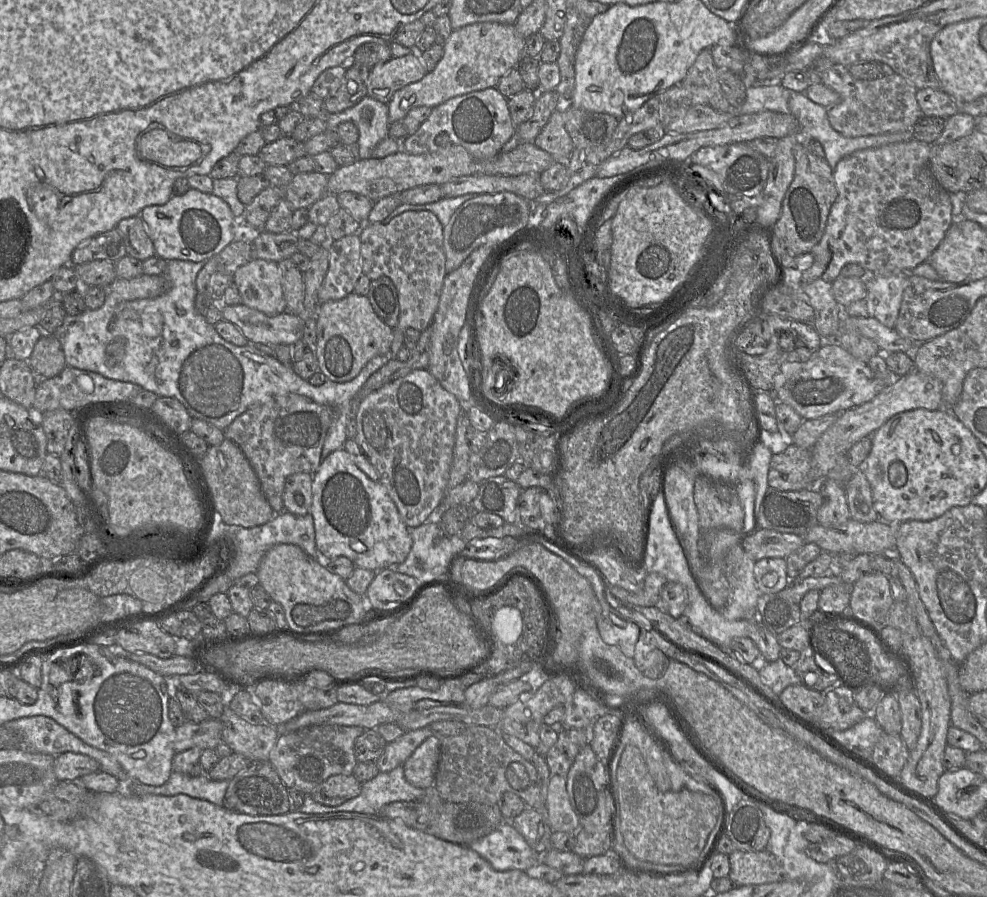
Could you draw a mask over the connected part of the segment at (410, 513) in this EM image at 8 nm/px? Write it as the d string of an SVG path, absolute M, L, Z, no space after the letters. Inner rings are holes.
M416 369L365 397L357 410L355 441L366 454L395 503L400 517L409 527L417 527L439 512L447 494L447 483L453 460L455 432L462 406L459 400L446 391L428 369Z

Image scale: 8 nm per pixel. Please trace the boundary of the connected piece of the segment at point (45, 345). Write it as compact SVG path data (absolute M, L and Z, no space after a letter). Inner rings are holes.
M53 334L40 337L27 361L39 378L55 377L66 367L62 346Z

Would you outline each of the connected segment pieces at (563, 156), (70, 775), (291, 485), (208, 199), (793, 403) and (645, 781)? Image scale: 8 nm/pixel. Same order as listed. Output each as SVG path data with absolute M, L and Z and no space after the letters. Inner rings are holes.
M561 108L555 110L548 123L536 137L534 144L551 154L555 160L568 160L574 144L565 128Z
M67 752L54 760L54 773L59 781L73 782L98 771L101 771L100 764L84 754Z
M296 473L288 476L283 490L286 511L302 516L310 513L313 499L313 474Z
M192 188L184 195L172 196L165 204L143 208L139 216L153 242L155 255L167 261L207 261L240 236L240 222L229 205L212 193Z
M824 341L824 344L809 360L787 363L787 368L786 371L780 371L775 376L774 397L776 402L791 406L803 420L817 419L832 413L842 413L866 403L887 387L885 381L874 376L867 363L855 358L836 341Z
M632 745L619 746L612 763L616 795L616 849L630 870L671 875L697 869L710 851L720 825L720 805L715 795L690 790L660 791L641 751Z

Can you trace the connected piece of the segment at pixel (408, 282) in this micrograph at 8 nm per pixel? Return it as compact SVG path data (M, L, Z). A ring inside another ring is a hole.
M409 210L395 217L389 222L365 223L359 231L361 247L362 273L371 281L381 276L391 279L398 294L400 306L398 324L393 328L393 341L390 347L390 359L395 358L400 348L404 345L404 332L407 328L414 328L420 332L428 328L437 310L439 298L446 276L445 253L443 246L443 225L438 218L427 210Z

